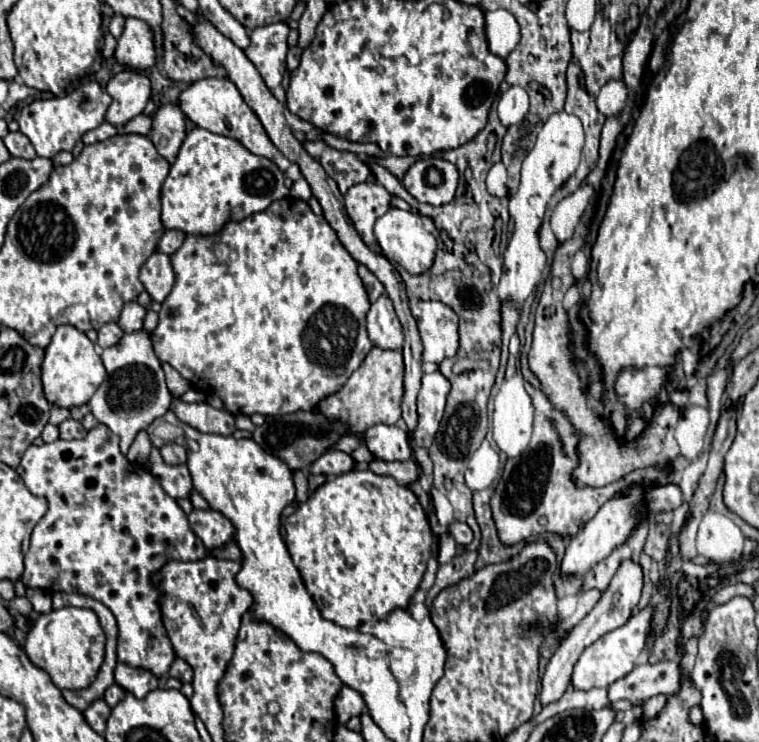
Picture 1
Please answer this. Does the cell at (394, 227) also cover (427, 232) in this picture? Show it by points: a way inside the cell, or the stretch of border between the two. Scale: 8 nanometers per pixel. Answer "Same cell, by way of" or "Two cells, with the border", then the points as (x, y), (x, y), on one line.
Same cell, by way of (401, 233)

